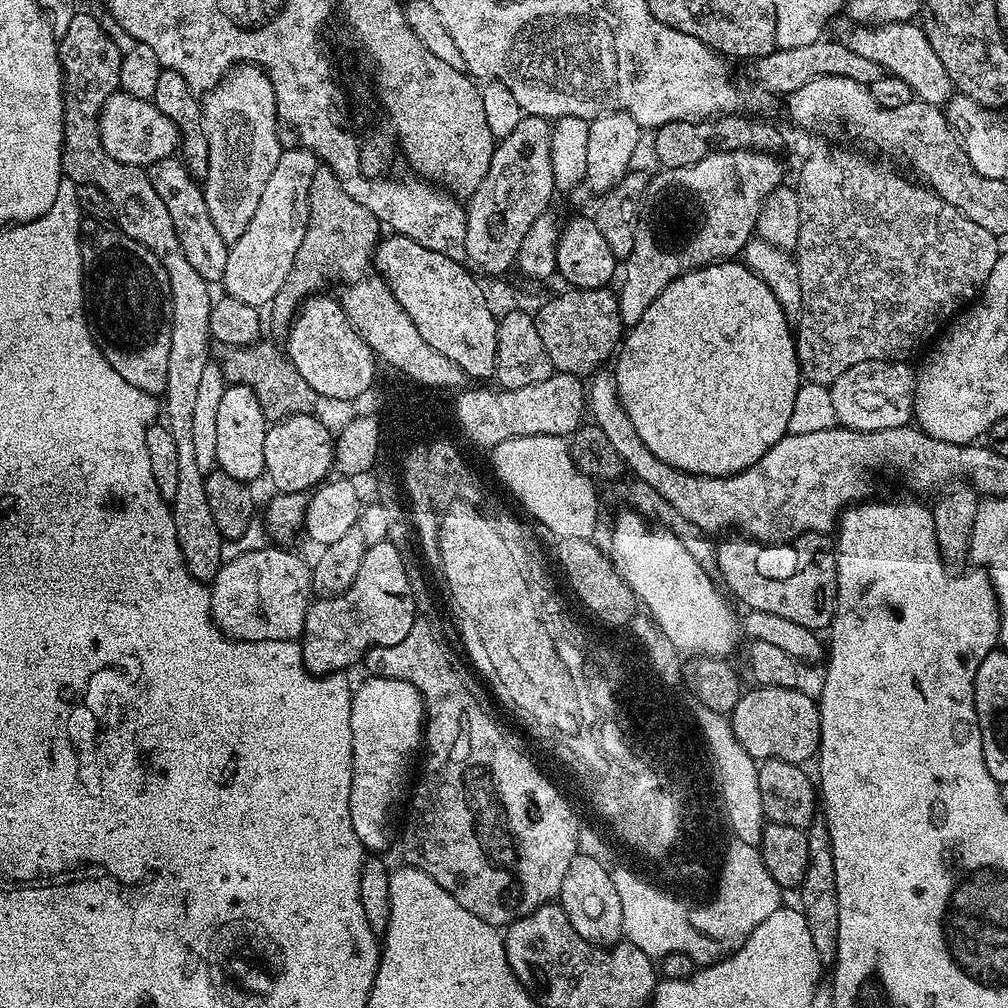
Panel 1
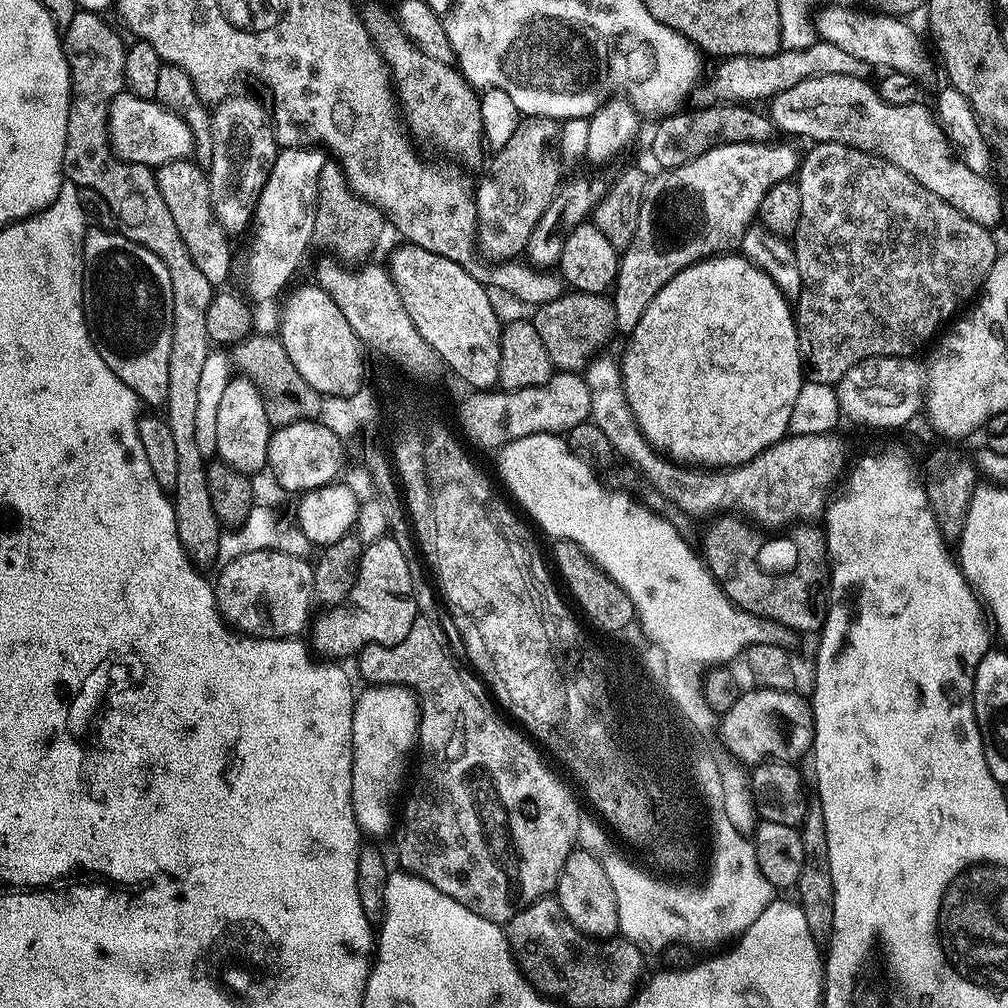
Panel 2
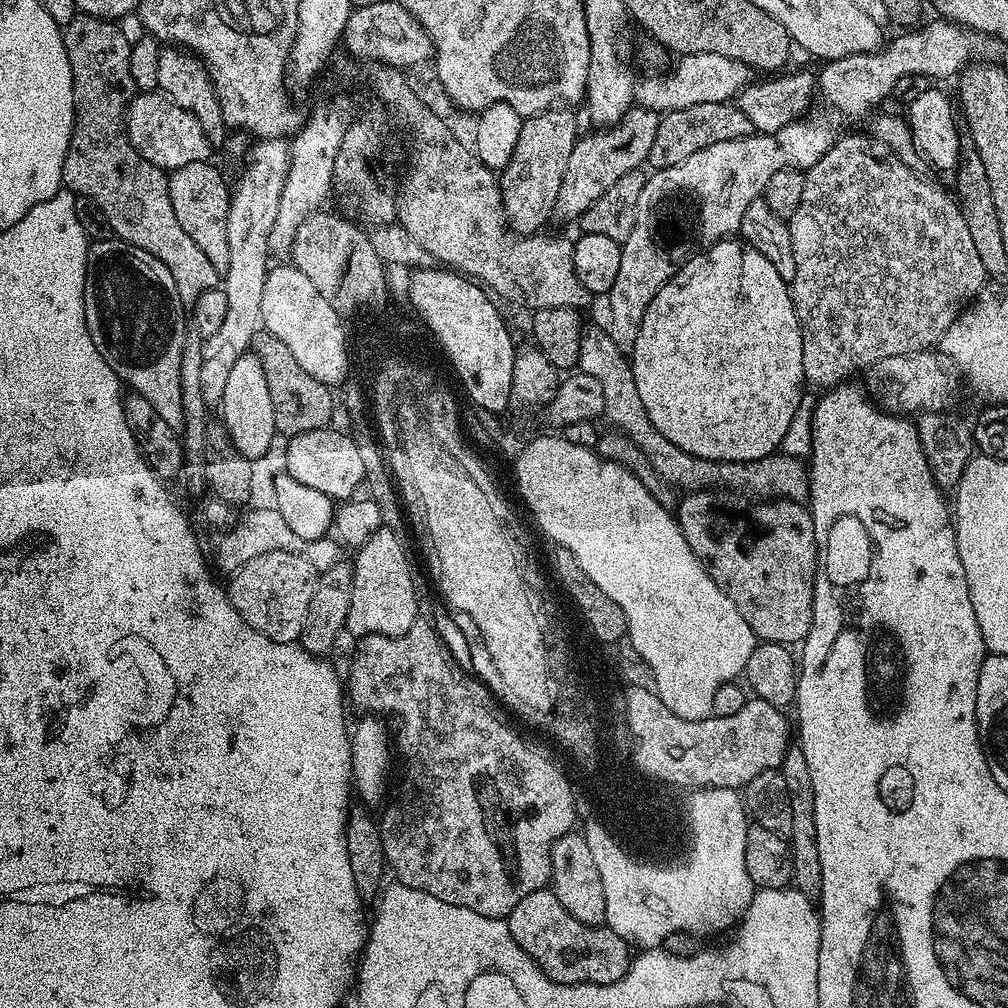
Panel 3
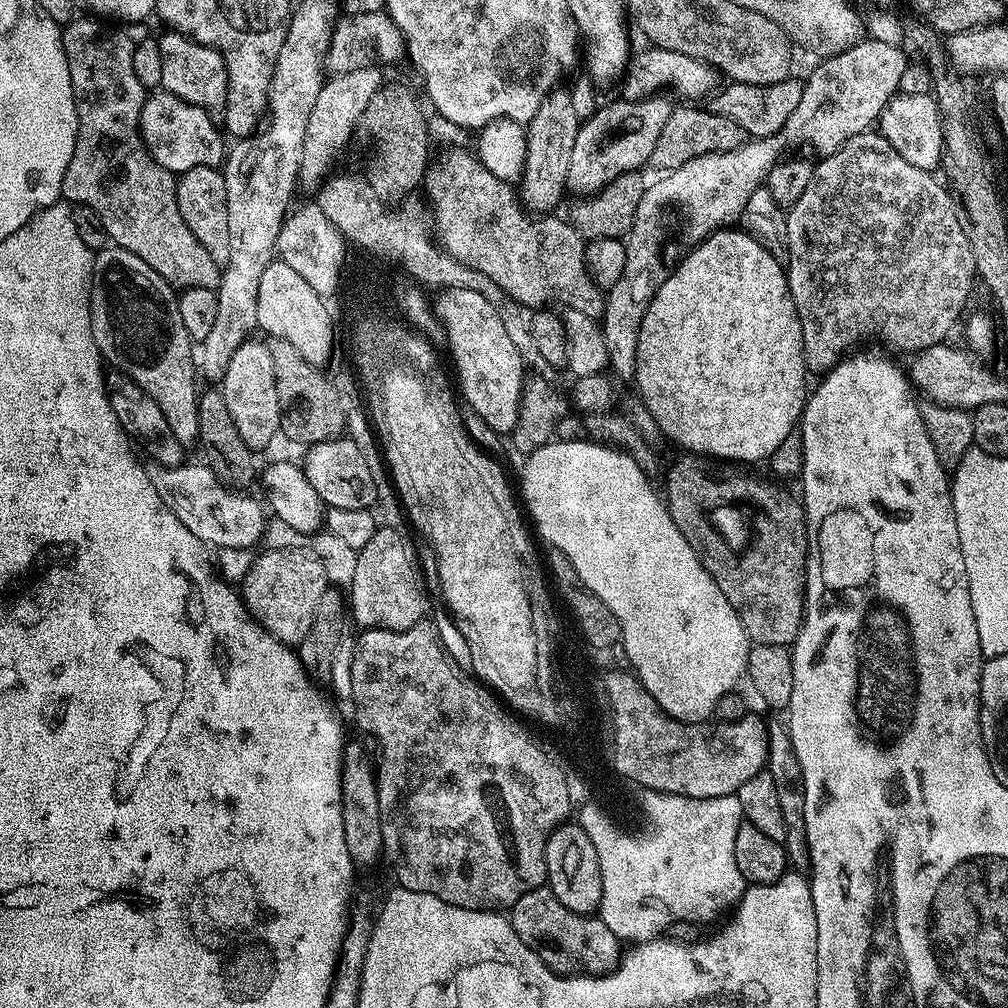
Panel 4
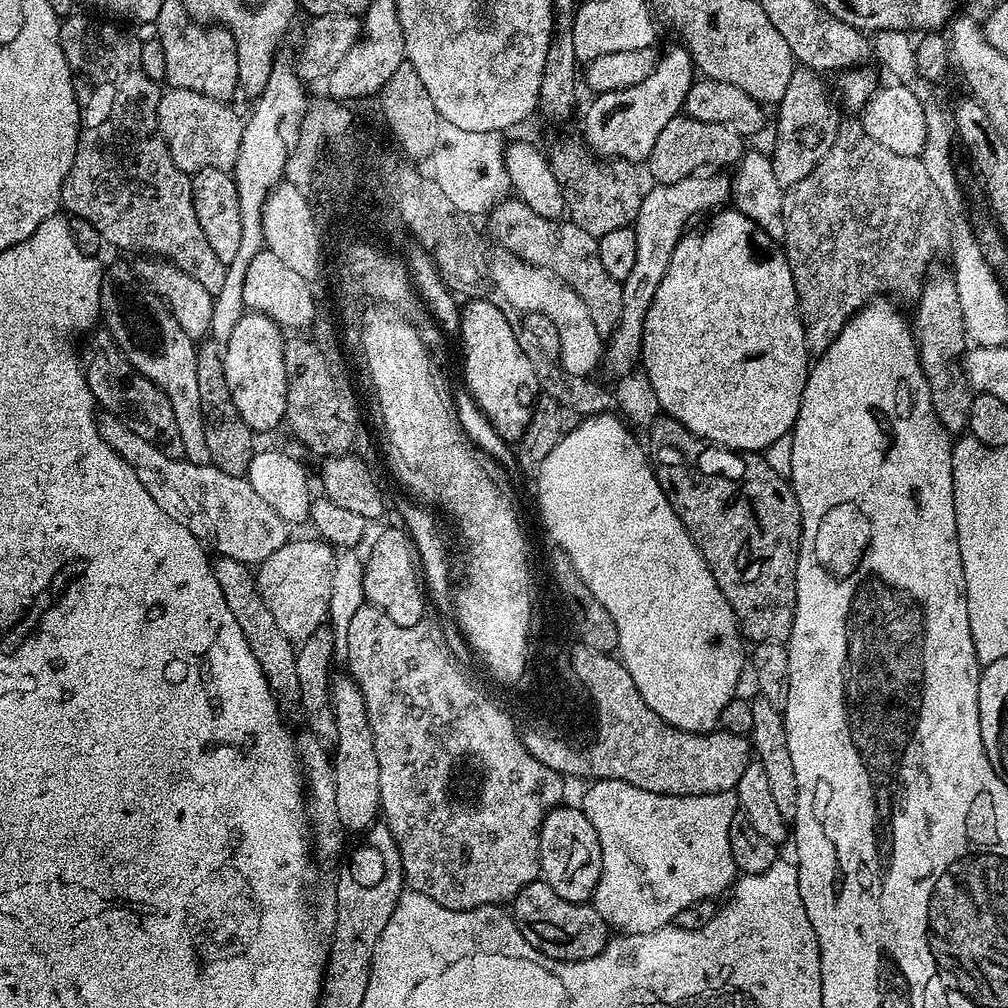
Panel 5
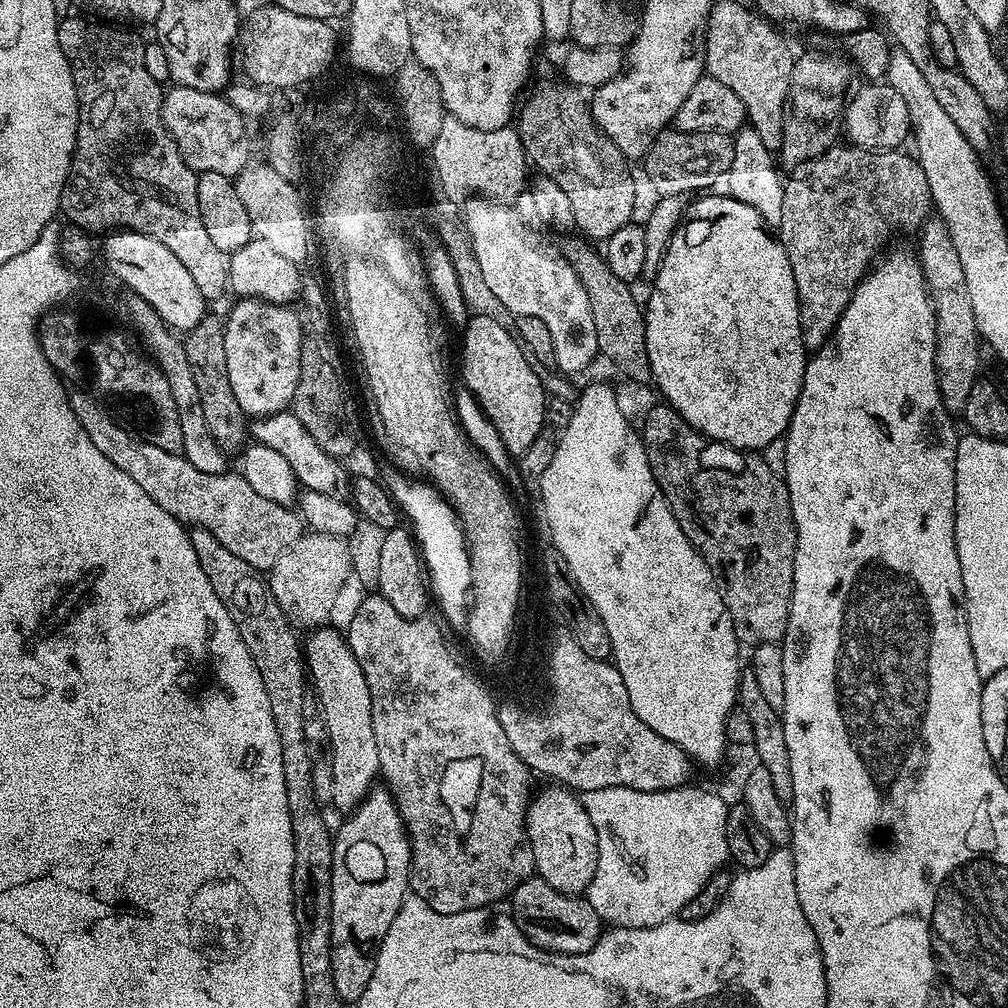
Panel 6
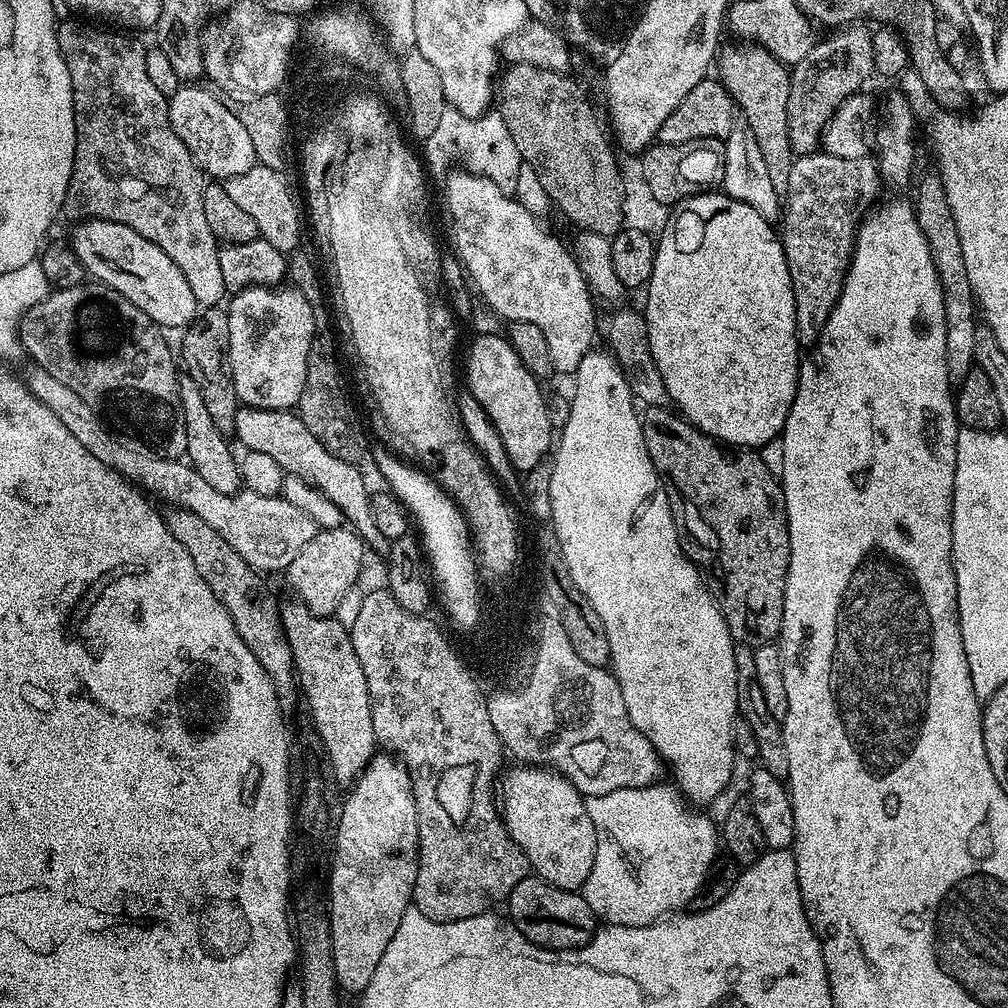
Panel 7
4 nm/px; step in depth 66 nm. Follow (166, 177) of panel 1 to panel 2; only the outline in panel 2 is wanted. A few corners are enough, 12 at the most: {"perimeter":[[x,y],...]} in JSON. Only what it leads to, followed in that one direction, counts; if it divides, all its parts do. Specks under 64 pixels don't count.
{"perimeter":[[159,165],[162,198],[190,256],[213,286],[232,272],[207,171]]}

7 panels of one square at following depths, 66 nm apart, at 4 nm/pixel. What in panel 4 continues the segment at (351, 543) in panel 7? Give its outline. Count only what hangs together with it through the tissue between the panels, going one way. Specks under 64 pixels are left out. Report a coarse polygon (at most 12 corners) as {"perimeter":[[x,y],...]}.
{"perimeter":[[262,551],[242,579],[247,615],[282,644],[310,633],[330,588],[321,557]]}

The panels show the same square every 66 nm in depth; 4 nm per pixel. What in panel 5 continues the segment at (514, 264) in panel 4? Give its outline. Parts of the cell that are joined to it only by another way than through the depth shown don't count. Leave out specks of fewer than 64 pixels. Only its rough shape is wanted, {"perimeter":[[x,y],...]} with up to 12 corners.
{"perimeter":[[519,198],[487,213],[505,253],[550,270],[586,302],[607,338],[620,325],[622,283],[597,237]]}

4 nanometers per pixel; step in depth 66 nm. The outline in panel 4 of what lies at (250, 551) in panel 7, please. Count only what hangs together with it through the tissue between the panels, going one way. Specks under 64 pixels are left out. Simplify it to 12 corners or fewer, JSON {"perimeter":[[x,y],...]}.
{"perimeter":[[153,463],[158,498],[214,548],[265,537],[261,501],[207,463]]}

